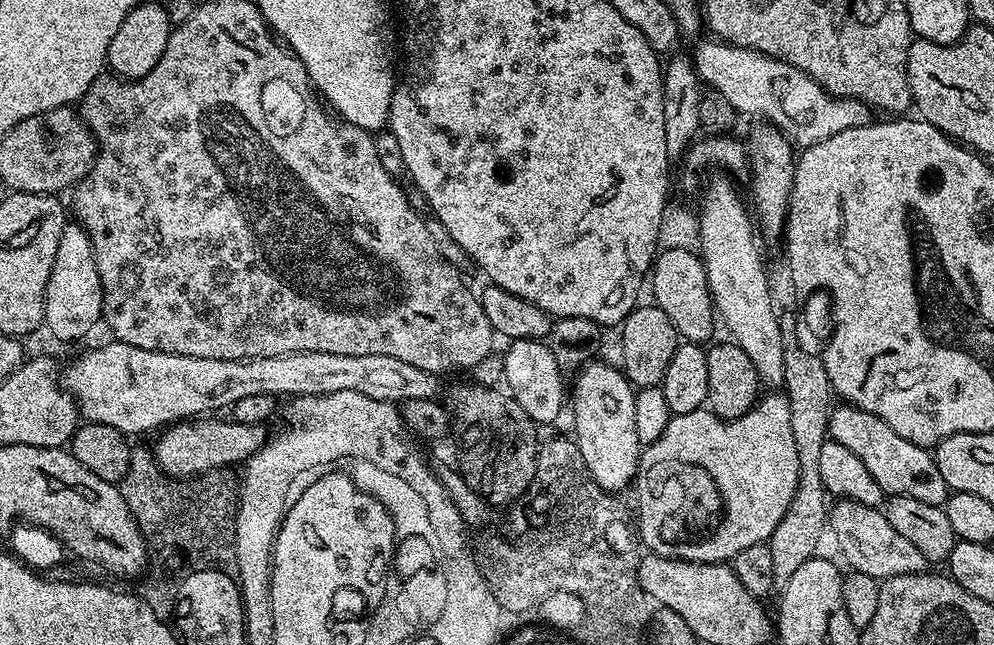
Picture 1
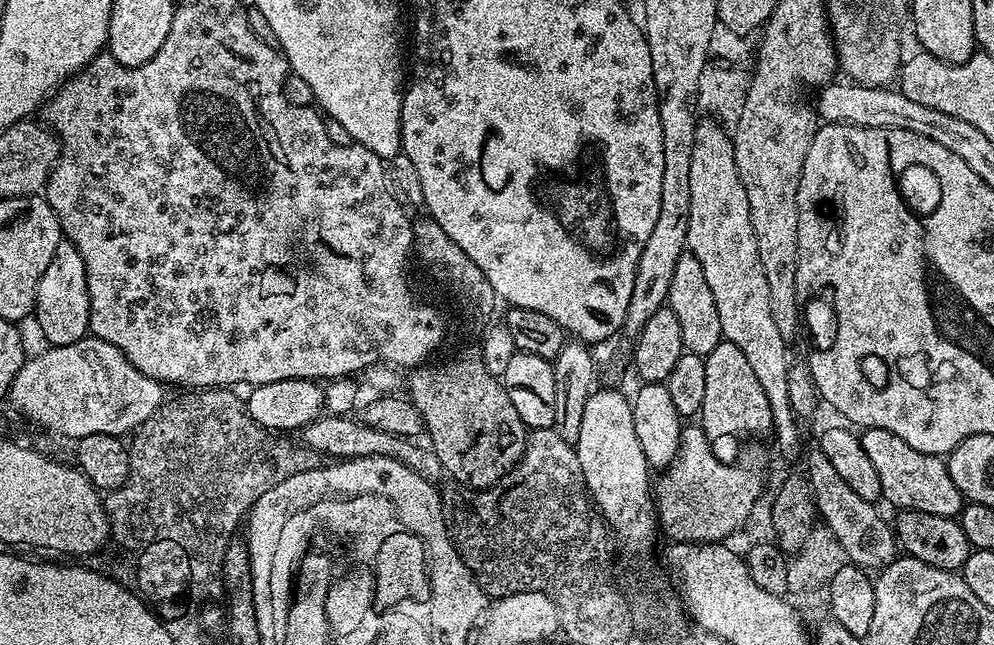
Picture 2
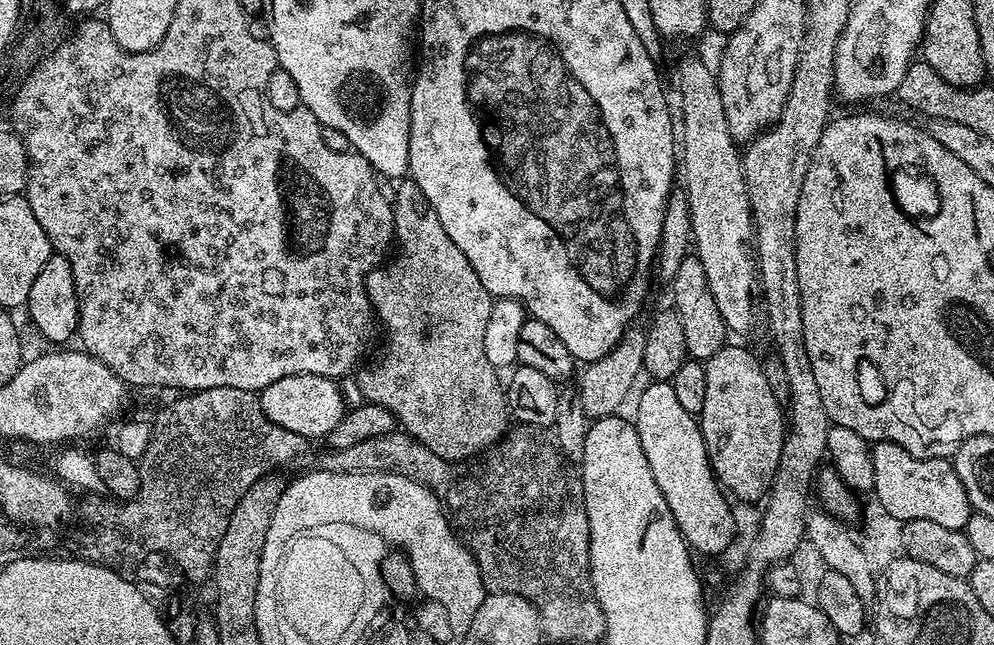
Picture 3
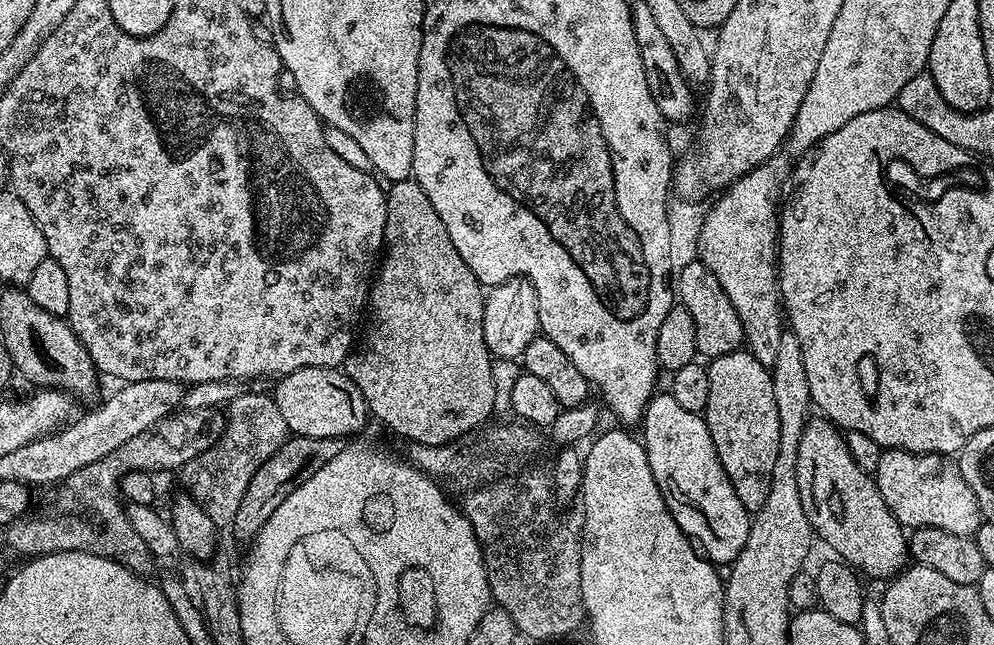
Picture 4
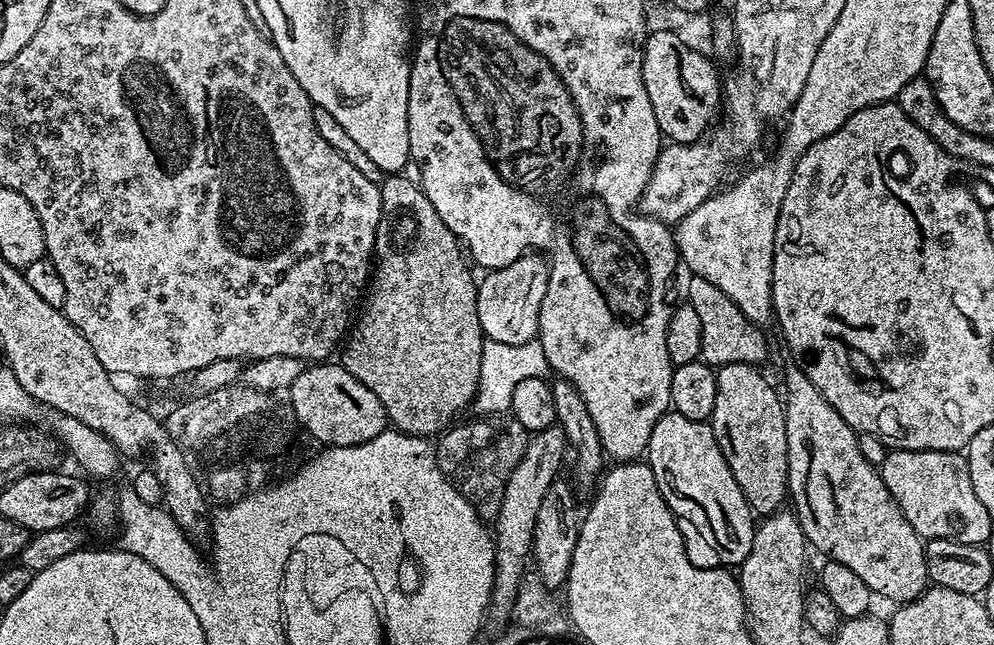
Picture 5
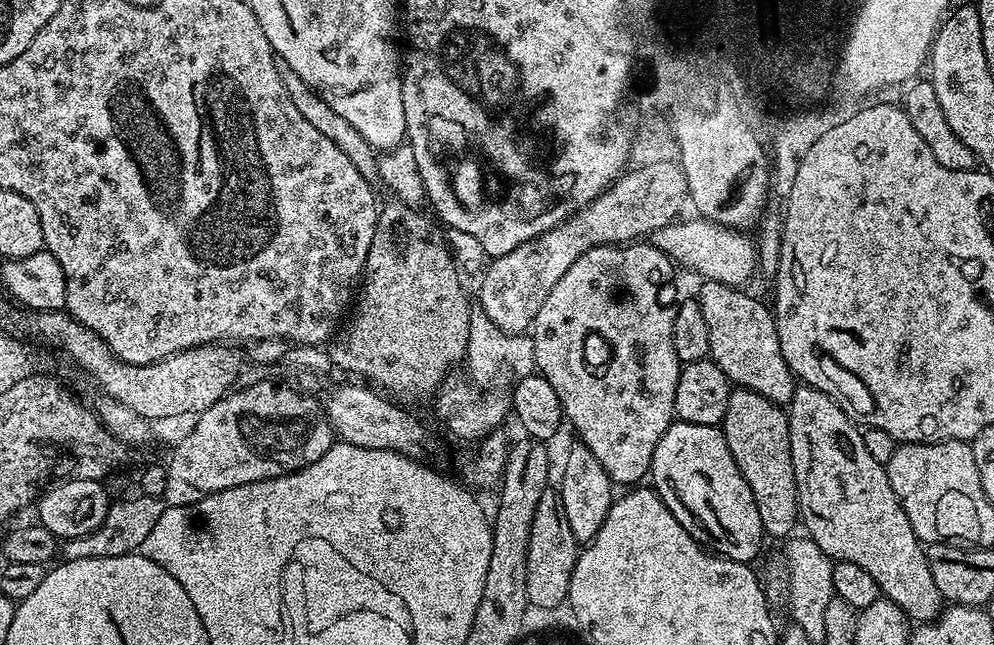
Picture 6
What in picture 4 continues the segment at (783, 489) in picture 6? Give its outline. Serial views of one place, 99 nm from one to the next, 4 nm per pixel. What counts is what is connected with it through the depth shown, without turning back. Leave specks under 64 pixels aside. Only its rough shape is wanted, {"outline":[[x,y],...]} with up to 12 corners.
{"outline":[[746,350],[707,361],[702,413],[754,514],[778,462],[771,371]]}

